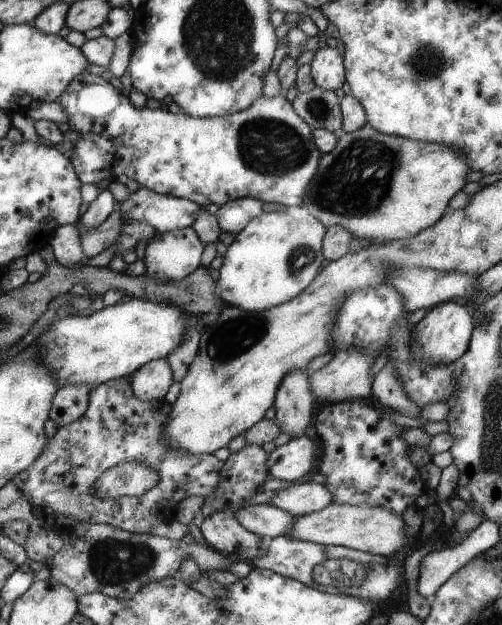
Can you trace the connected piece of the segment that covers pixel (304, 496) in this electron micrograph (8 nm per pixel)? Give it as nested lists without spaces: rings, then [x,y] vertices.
[[[305,480],[304,483],[276,491],[267,503],[295,516],[301,516],[324,509],[332,501],[331,493],[325,484]]]

